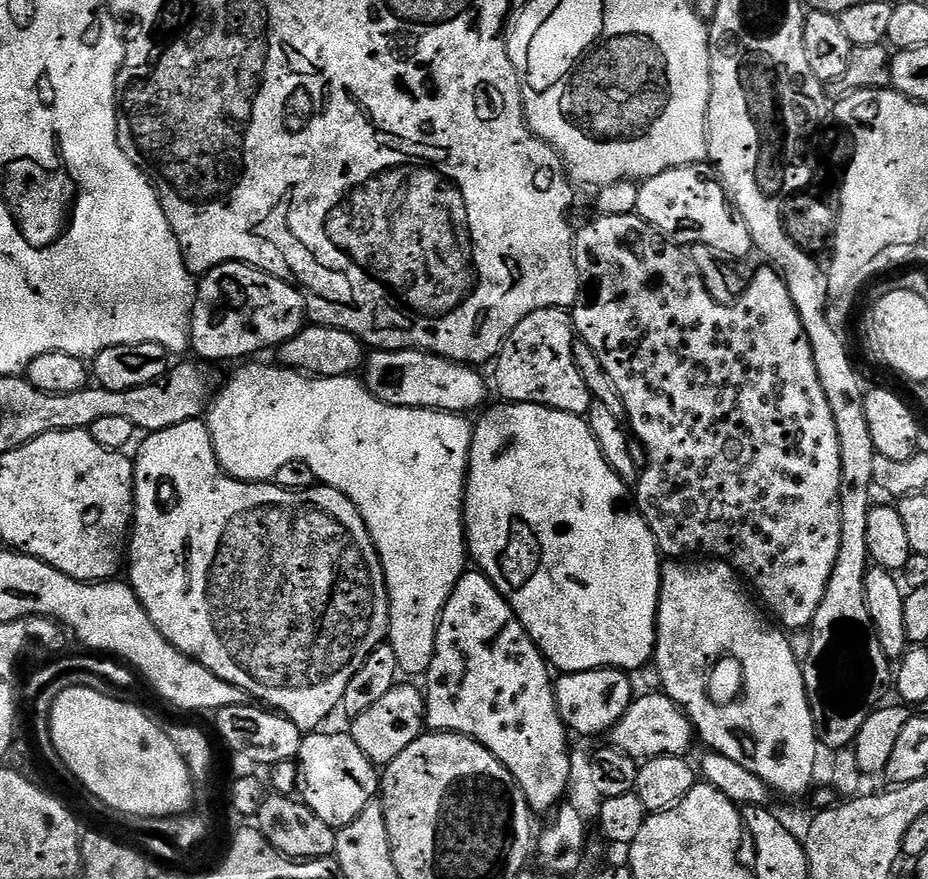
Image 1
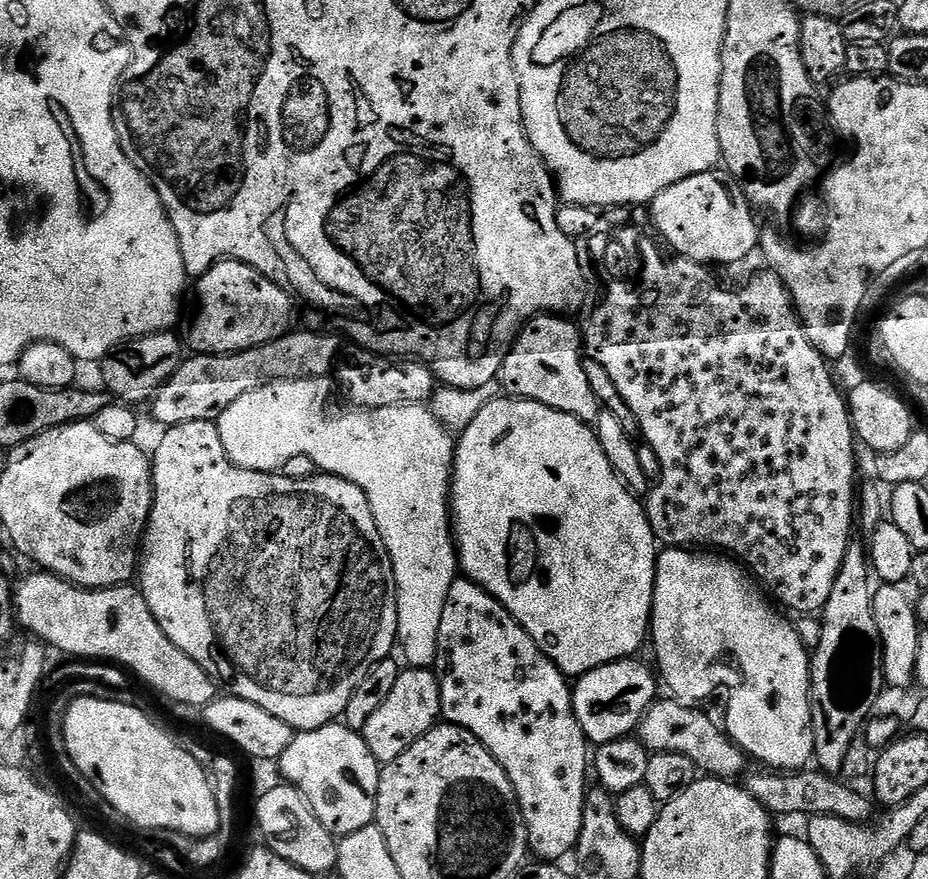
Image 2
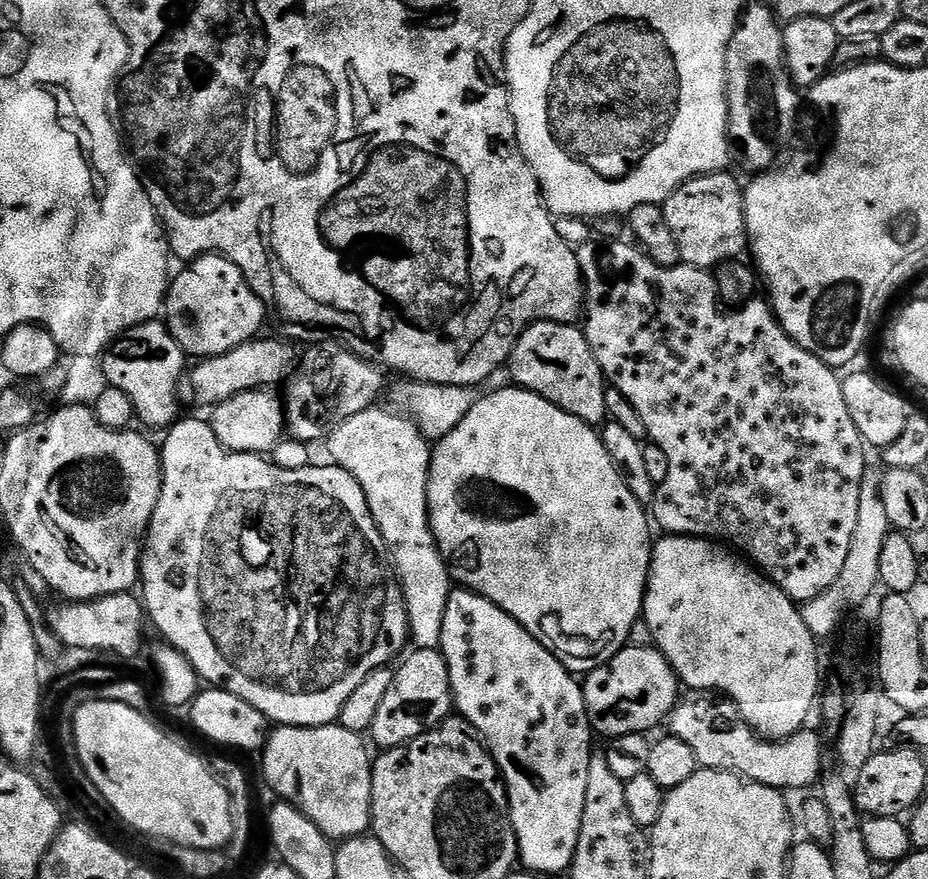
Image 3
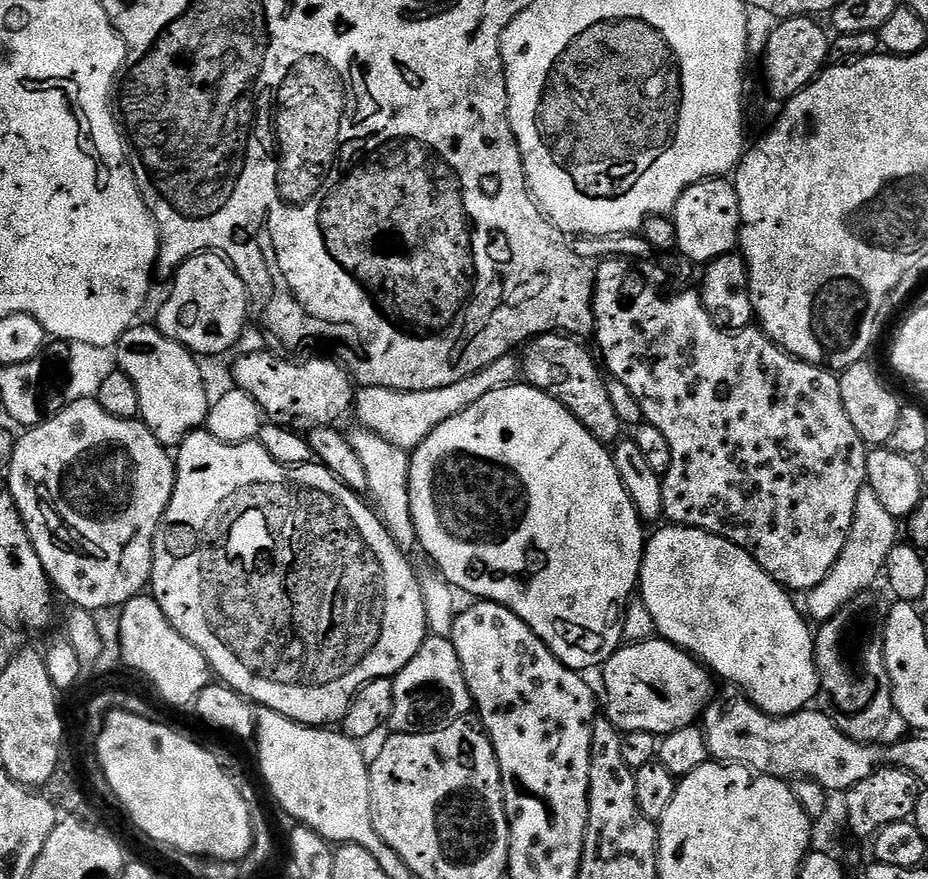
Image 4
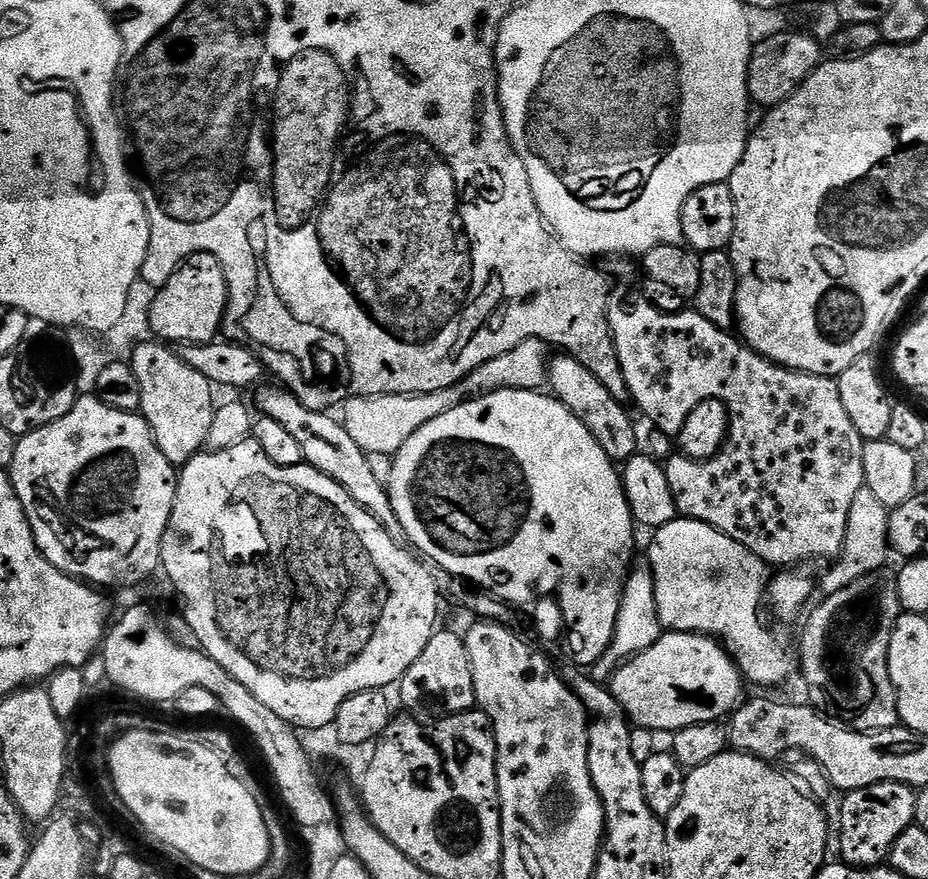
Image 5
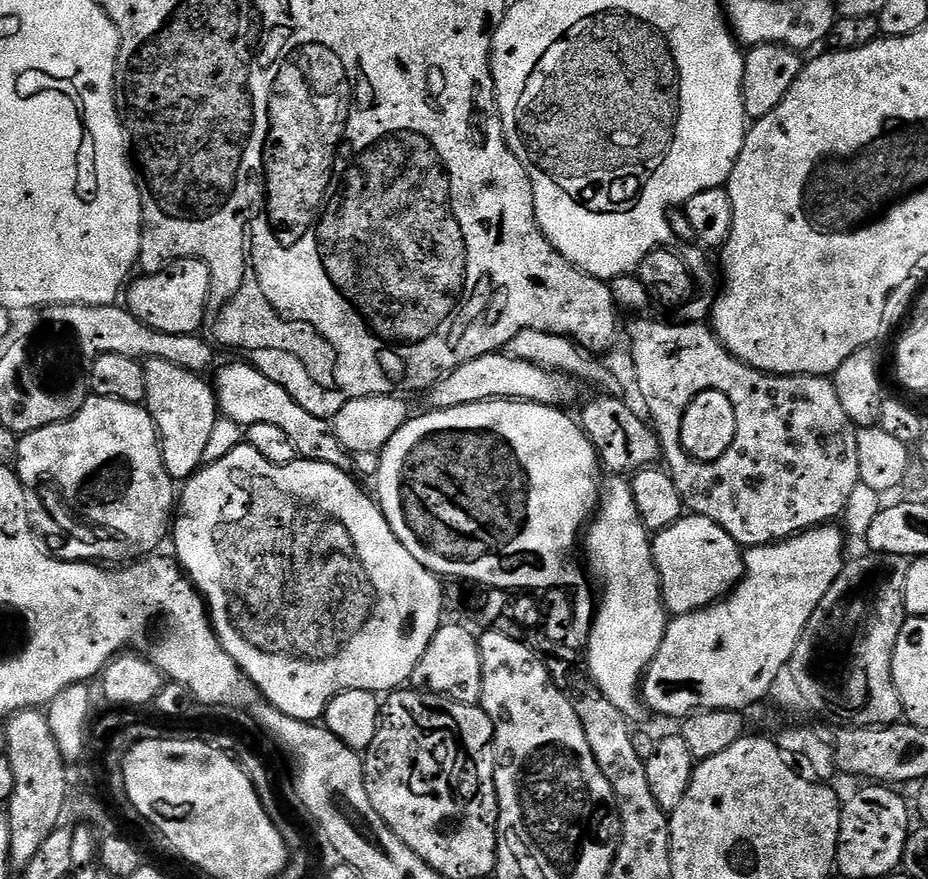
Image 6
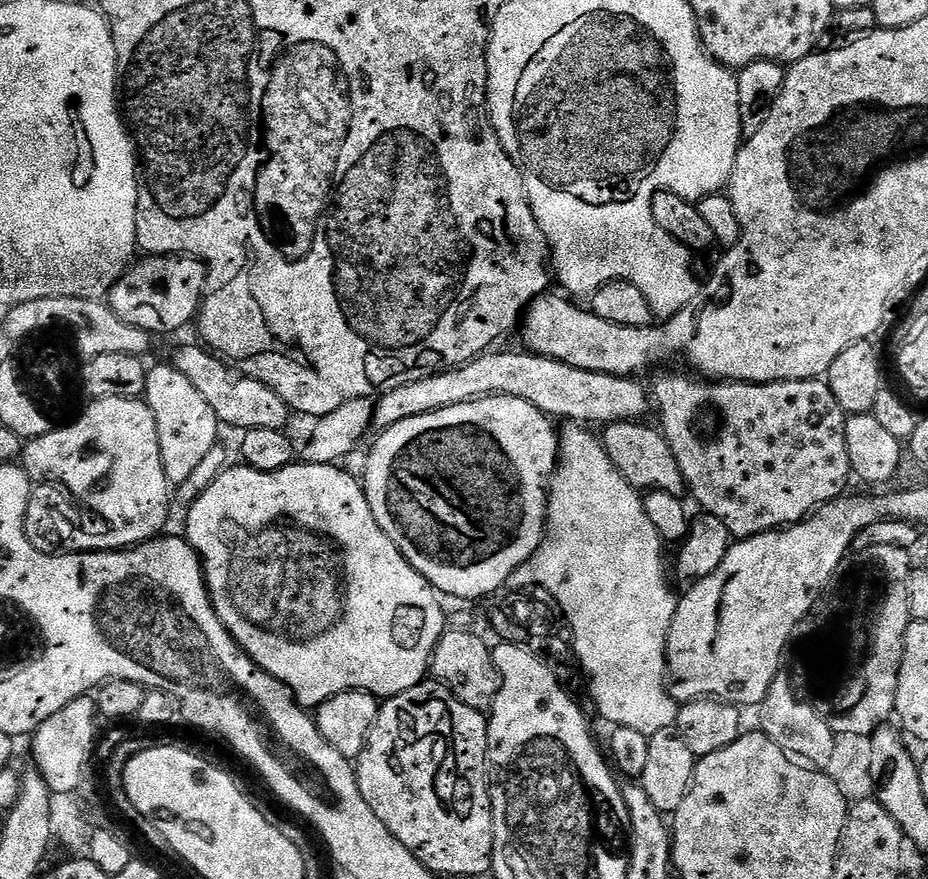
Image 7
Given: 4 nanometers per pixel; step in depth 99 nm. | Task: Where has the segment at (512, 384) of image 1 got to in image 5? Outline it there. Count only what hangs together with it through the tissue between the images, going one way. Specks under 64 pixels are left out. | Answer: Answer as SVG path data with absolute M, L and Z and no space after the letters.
M567 354L559 355L553 355L548 362L548 388L551 395L561 400L575 416L580 417L590 434L594 434L598 446L606 450L611 460L623 462L637 455L633 417L628 416L629 409L619 404L614 394L610 394L610 390L606 390L606 386L602 386L602 382L598 382L598 378L594 378L594 374L586 370L586 366L582 366L582 362Z

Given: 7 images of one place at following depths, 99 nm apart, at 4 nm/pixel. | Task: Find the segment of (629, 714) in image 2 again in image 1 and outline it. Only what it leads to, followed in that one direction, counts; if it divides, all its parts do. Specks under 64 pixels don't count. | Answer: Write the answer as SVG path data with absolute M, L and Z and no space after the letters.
M599 668L589 672L570 672L561 675L554 684L560 716L575 735L576 732L580 736L607 733L632 704L632 682L634 686L633 677L618 668Z

